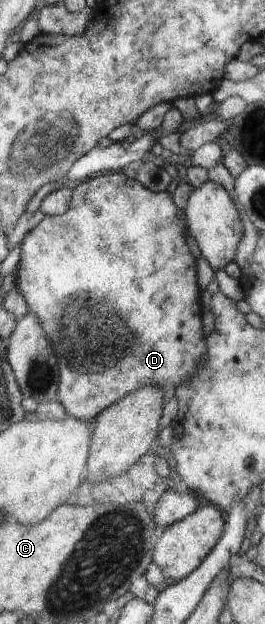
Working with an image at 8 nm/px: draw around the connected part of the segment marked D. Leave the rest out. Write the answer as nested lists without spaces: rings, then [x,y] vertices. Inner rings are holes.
[[[107,173],[105,176],[96,176],[82,182],[76,188],[72,188],[70,208],[60,214],[60,216],[47,216],[24,236],[20,247],[20,262],[18,262],[16,275],[16,287],[22,292],[22,298],[26,300],[28,310],[40,320],[40,326],[44,334],[48,336],[48,342],[52,344],[56,354],[64,354],[58,358],[60,362],[59,374],[59,403],[64,406],[67,416],[78,418],[78,420],[88,420],[92,423],[93,419],[104,411],[104,408],[112,406],[128,396],[130,392],[140,390],[142,386],[156,384],[162,388],[178,388],[192,372],[198,370],[198,366],[206,358],[206,342],[204,342],[204,332],[202,332],[202,306],[200,306],[200,288],[196,282],[196,258],[190,252],[190,246],[186,242],[186,224],[178,216],[178,206],[174,204],[173,198],[166,191],[151,192],[136,182],[136,179],[128,179],[123,173]],[[76,300],[84,300],[86,312],[92,312],[94,316],[80,316],[74,312],[72,306],[76,308]]]

